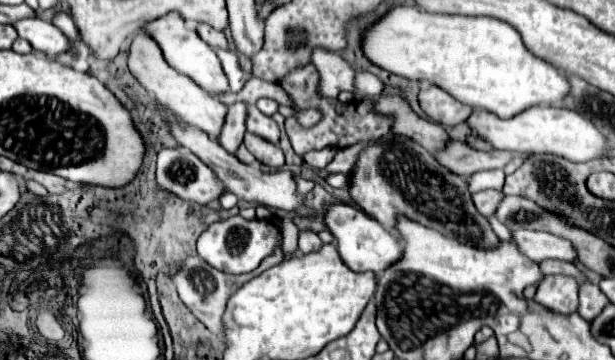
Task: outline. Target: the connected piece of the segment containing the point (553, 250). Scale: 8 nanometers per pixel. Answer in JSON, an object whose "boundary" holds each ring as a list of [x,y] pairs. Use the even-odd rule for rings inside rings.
{"boundary":[[[517,230],[513,232],[513,242],[517,248],[531,260],[541,262],[547,258],[559,258],[573,262],[575,260],[575,250],[571,242],[565,238],[559,238],[549,232],[533,232],[533,230]]]}

